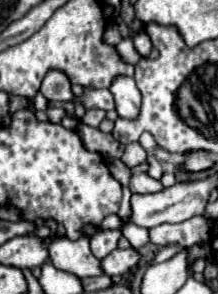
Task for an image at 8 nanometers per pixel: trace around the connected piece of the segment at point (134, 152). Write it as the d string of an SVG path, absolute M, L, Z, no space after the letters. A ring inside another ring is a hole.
M129 143L127 149L125 149L125 153L123 153L123 157L121 157L121 161L127 167L141 165L141 163L145 163L145 159L147 159L147 153L145 153L145 149L139 143Z

